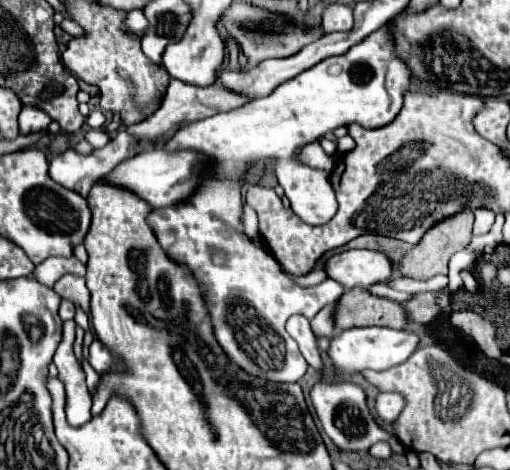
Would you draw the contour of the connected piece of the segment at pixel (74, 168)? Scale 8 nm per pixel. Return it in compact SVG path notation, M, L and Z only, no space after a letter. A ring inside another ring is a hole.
M119 128L117 136L115 136L105 148L95 150L95 152L89 154L89 156L77 154L73 148L69 148L67 152L63 152L63 154L59 154L59 156L53 156L49 162L49 176L61 186L79 192L79 194L85 198L87 192L89 192L89 188L95 184L95 180L99 180L101 176L109 174L119 162L123 162L123 160L127 160L127 158L131 158L131 156L135 154L133 146L135 146L135 136L131 136L125 128Z

